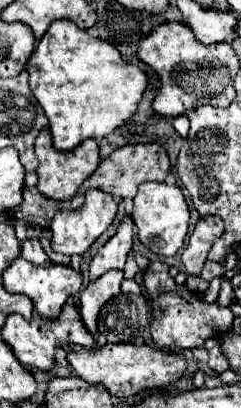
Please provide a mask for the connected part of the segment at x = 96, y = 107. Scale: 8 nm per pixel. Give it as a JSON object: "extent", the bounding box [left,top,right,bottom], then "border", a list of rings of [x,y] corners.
{"extent":[27,20,147,150],"border":[[[71,20],[53,22],[27,62],[29,86],[47,114],[55,150],[73,150],[87,138],[103,138],[133,116],[147,76],[137,66],[125,62],[119,50],[93,38]]]}

